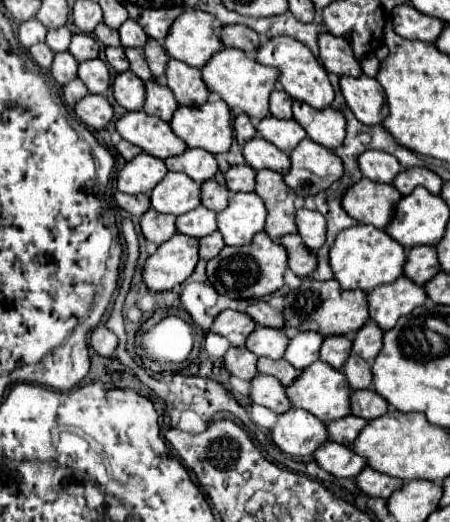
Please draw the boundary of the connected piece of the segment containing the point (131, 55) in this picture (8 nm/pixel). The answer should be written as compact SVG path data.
M126 49L126 57L130 61L132 73L136 73L142 81L154 81L154 75L146 63L146 55L142 49Z

